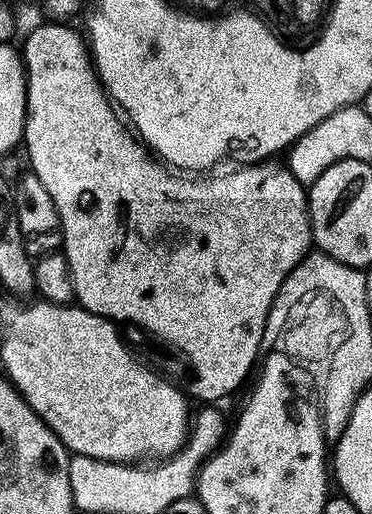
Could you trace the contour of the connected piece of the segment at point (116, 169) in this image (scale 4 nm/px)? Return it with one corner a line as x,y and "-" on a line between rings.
46,21
43,27
36,28
27,37
26,44
21,44
20,50
22,53
22,61
26,65
26,130
24,132
24,148
26,147
26,155
30,158
30,165
28,167
36,177
40,177
40,185
44,185
44,189
48,189
48,194
50,194
52,201
56,205
56,213
60,213
60,225
62,226
61,250
64,252
68,265
72,269
74,298
77,306
83,307
85,311
91,311
93,315
100,315
103,319
117,321
119,324
135,323
136,326
143,327
148,334
155,335
158,339
163,339
168,346
175,347
178,351
183,351
190,358
191,365
194,366
195,377
202,382
202,388
198,391
199,397
206,399
202,401
218,401
214,399
222,399
225,395
232,394
246,378
246,382
251,378
252,372
259,362
258,351
261,352
263,350
262,338
264,337
264,325
268,321
268,313
272,309
272,301
276,297
280,285
284,285
284,281
292,273
292,269
296,269
296,265
300,265
300,261
311,254
312,236
310,234
310,204
308,202
307,188
300,181
296,181
296,177
291,173
289,166
285,162
274,163
278,161
259,161
257,163
239,166
239,171
226,171
223,175
211,174
209,177
187,177
185,174
175,173
165,163
159,161
151,154
146,144
139,140
138,136
124,122
123,116
112,106
110,96
107,95
105,89
102,87
102,82
98,79
98,73
94,69
94,64
90,57
90,49
83,32
81,30
73,31
72,28
66,26
70,25
62,21

